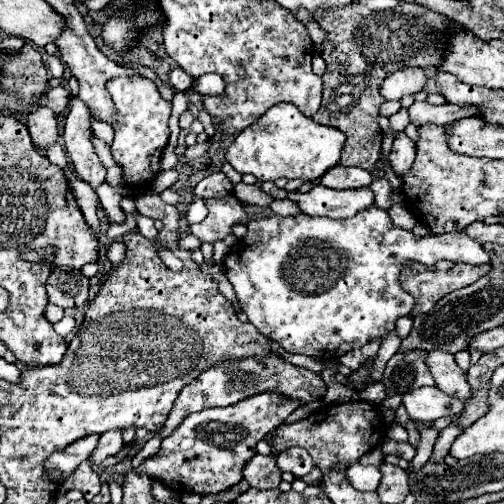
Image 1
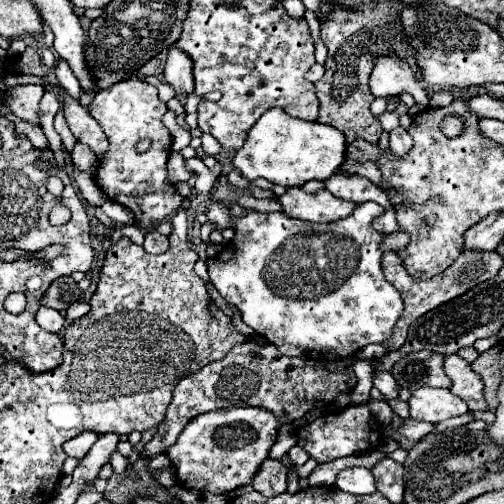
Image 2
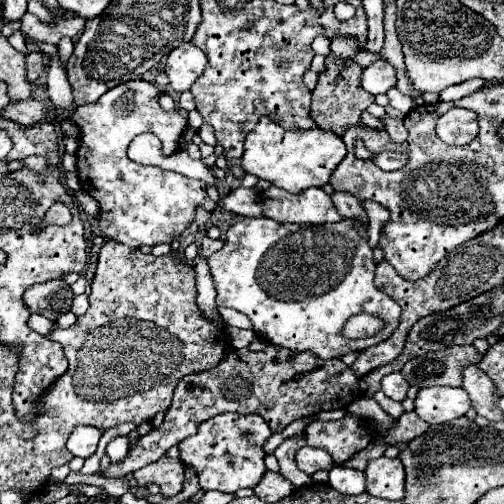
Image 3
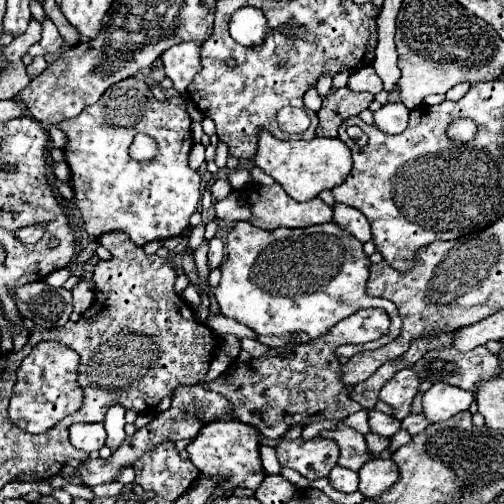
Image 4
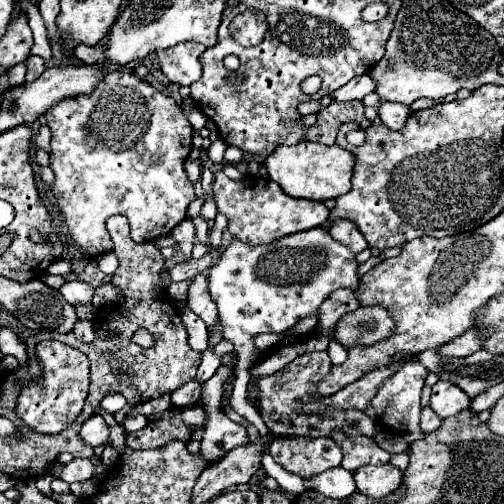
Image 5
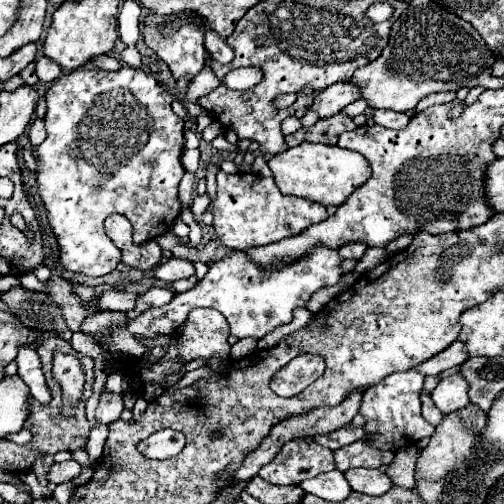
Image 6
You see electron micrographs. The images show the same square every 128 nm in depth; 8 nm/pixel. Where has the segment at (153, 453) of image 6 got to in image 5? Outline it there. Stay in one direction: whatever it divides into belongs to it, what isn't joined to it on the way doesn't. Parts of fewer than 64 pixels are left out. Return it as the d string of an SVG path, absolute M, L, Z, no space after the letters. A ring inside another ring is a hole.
M166 410L164 414L166 414L164 420L148 424L138 432L130 432L126 436L126 446L132 450L156 450L172 440L188 442L192 432L184 426L184 422L180 418L170 418L170 410Z

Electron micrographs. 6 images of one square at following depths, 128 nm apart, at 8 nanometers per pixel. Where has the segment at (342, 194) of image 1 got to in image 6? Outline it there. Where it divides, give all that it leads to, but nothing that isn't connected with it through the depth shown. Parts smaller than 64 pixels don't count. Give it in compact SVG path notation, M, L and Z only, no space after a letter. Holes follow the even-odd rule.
M222 170L216 174L216 204L214 204L214 236L222 242L222 246L230 250L244 250L252 246L266 246L290 236L304 232L308 226L322 222L328 218L324 206L296 198L284 196L272 178L264 178L258 174L224 174Z

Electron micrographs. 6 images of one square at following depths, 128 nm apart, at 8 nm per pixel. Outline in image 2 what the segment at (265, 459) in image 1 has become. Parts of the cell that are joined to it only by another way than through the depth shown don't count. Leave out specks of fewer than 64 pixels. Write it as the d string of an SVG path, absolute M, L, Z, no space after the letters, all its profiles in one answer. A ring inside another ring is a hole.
M266 458L264 464L260 466L260 472L256 472L252 486L262 496L272 498L276 494L286 492L286 474L288 474L288 468L282 462Z

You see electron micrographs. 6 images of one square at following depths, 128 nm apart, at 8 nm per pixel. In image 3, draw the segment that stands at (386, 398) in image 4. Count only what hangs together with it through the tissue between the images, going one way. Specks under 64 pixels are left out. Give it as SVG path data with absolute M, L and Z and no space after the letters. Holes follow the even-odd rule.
M394 372L394 374L388 374L384 380L382 380L382 392L396 400L396 402L402 402L406 398L406 392L408 392L410 384L406 382L406 378L400 374L400 372Z

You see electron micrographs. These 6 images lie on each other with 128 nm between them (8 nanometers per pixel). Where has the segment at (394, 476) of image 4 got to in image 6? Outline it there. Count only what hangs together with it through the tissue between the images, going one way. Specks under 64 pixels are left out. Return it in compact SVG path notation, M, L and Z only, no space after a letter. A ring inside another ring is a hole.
M354 468L354 470L348 470L344 476L350 482L350 488L356 490L356 492L362 492L362 494L380 496L380 494L386 494L392 488L390 478L382 470Z

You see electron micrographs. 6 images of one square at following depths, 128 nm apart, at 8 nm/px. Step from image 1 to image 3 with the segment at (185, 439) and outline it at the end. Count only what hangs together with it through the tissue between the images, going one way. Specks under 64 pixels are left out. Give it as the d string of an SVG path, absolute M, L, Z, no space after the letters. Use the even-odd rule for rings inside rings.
M220 414L214 416L214 420L200 424L196 436L178 444L180 458L186 466L192 466L198 472L200 488L204 490L238 492L240 488L254 488L266 472L262 444L270 434L268 424L264 424L260 416Z

